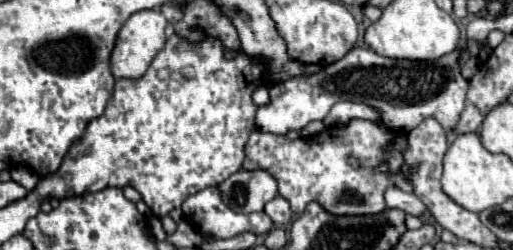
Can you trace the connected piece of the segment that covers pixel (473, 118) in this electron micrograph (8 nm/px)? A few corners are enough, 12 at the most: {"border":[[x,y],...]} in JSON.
{"border":[[471,103],[461,113],[457,133],[477,133],[483,115]]}

